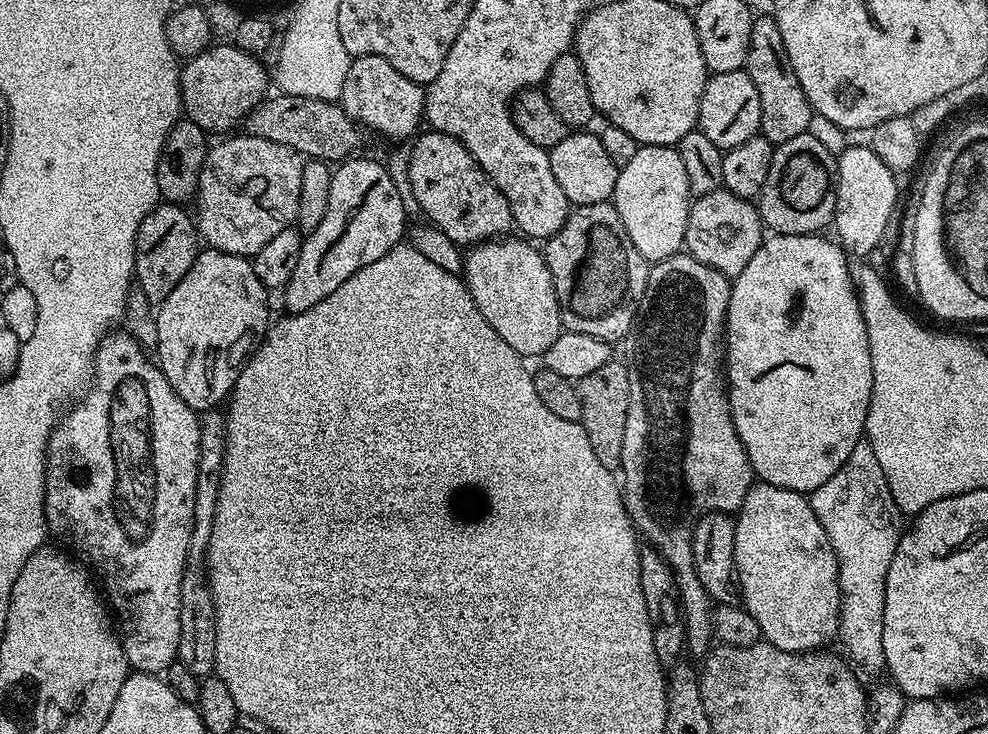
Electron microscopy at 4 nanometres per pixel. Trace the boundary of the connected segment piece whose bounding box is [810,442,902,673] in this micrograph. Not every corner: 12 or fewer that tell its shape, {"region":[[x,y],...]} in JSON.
{"region":[[866,442],[810,499],[840,571],[838,636],[883,673],[902,535]]}

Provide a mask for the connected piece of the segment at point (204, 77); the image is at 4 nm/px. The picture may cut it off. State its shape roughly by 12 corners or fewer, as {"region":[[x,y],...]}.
{"region":[[235,43],[180,69],[180,102],[206,134],[233,131],[270,72]]}

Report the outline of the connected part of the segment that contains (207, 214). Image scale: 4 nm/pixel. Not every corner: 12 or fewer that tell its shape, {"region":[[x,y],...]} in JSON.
{"region":[[266,138],[209,147],[207,247],[253,258],[293,226],[305,157]]}

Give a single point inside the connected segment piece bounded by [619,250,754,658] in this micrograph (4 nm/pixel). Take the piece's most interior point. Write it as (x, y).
(681, 457)

